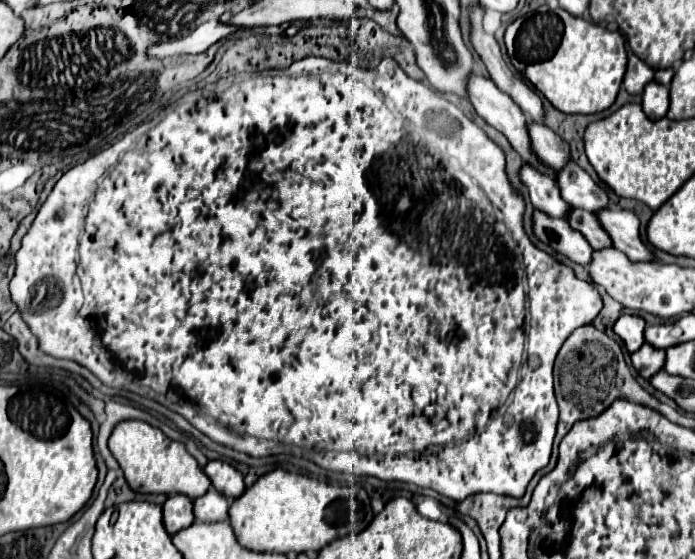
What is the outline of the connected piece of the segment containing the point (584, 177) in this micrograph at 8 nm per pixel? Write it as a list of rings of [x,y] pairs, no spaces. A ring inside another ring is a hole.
[[[570,162],[564,170],[558,172],[558,188],[562,192],[562,198],[572,208],[590,212],[612,208],[606,190],[600,188],[576,162]]]

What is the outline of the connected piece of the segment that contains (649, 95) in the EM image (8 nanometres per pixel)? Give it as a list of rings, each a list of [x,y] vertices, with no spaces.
[[[652,80],[642,94],[642,108],[646,112],[648,118],[658,120],[664,118],[668,114],[670,108],[670,90],[662,84],[658,84],[656,80]]]

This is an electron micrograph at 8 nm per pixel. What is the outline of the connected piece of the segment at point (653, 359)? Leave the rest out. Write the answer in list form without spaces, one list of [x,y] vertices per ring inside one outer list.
[[[644,344],[642,350],[632,354],[632,364],[642,378],[652,378],[654,374],[658,374],[662,370],[664,358],[666,358],[664,350],[658,350],[650,344]]]

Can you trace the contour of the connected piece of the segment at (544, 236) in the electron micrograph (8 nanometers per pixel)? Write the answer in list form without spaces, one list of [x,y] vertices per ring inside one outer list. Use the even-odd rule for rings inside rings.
[[[534,212],[534,232],[544,242],[550,244],[560,254],[568,256],[572,262],[588,266],[592,262],[592,246],[574,230],[566,220],[550,218],[542,212]]]

